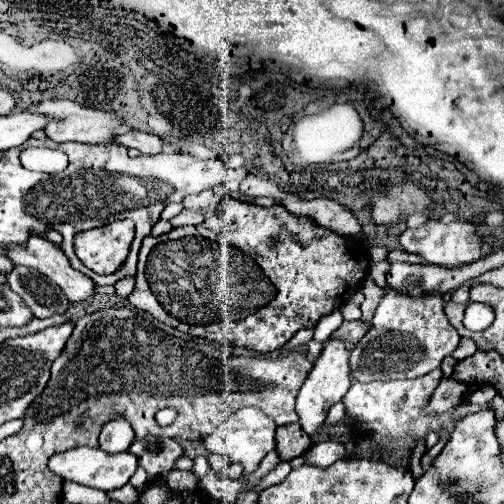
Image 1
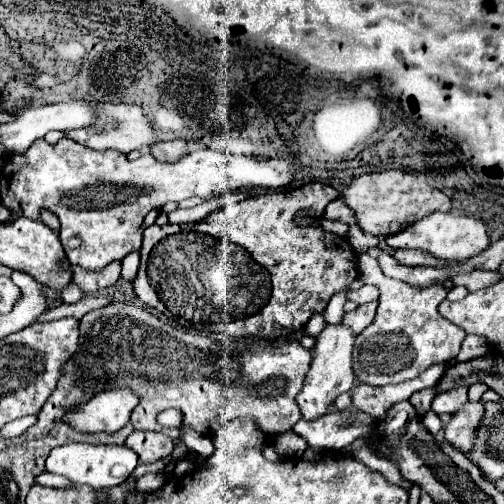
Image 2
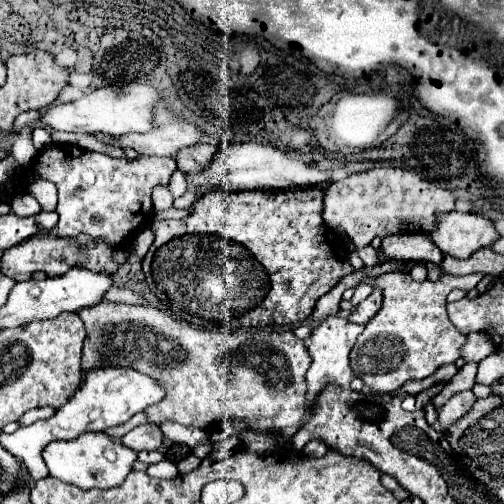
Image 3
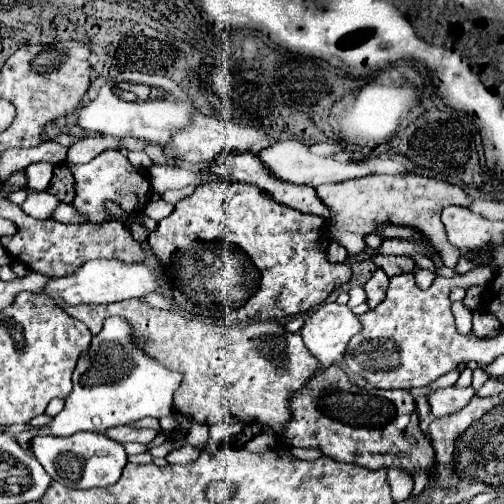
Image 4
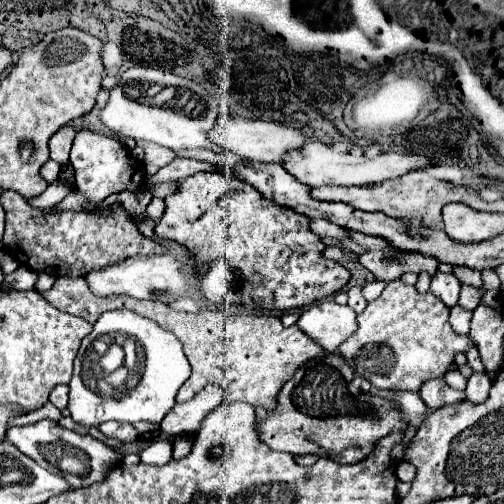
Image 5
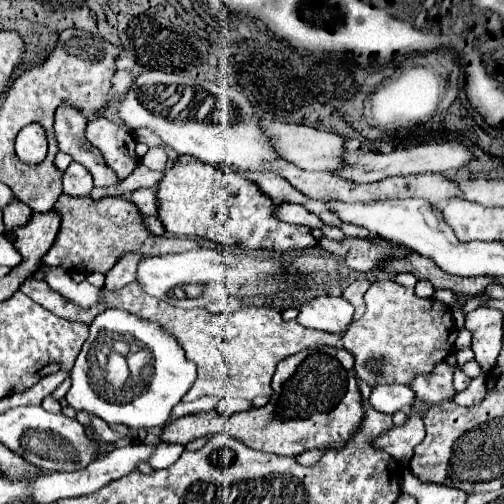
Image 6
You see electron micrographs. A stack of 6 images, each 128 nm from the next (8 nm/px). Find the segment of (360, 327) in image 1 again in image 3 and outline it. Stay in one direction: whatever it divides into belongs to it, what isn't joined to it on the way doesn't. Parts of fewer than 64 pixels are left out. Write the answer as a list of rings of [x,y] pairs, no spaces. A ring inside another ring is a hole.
[[[376,286],[372,290],[372,294],[356,308],[356,312],[350,316],[352,322],[358,322],[358,324],[366,324],[378,310],[380,310],[380,304],[382,304],[382,292],[380,288]]]

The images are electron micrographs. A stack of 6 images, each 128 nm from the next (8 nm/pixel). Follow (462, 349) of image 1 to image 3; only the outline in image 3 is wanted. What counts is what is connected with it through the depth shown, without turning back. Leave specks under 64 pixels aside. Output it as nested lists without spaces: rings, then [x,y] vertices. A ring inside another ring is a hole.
[[[484,332],[478,334],[468,334],[468,344],[464,344],[464,352],[462,358],[466,362],[480,362],[484,360],[488,354],[492,354],[496,350],[496,346],[492,344],[492,338]]]

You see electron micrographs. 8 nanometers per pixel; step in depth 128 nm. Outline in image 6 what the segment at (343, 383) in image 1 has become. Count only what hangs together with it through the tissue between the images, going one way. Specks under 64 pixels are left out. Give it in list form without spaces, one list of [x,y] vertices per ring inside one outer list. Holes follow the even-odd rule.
[[[316,296],[302,304],[298,314],[298,324],[306,328],[326,330],[326,332],[342,332],[352,322],[354,308],[342,296]]]

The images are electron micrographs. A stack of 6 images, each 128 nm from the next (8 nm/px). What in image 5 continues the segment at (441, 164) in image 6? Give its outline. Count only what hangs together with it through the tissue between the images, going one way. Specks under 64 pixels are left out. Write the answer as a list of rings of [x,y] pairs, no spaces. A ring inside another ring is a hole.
[[[312,140],[302,150],[292,150],[284,158],[282,166],[298,182],[314,188],[314,186],[370,186],[370,184],[376,184],[376,182],[400,178],[408,172],[412,172],[412,170],[424,170],[432,164],[434,162],[428,156],[422,156],[422,154],[396,154],[396,152],[380,154],[380,156],[368,160],[366,156],[354,156],[350,152],[338,152],[328,144]]]

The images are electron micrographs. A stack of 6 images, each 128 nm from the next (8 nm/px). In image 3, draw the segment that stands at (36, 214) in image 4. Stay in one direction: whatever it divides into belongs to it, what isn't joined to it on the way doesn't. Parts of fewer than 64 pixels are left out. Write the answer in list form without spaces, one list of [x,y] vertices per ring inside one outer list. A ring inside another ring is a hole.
[[[20,192],[20,194],[16,194],[14,200],[12,200],[12,212],[14,212],[16,216],[34,216],[34,214],[38,214],[40,210],[42,210],[42,208],[40,208],[38,200],[36,200],[32,194],[28,194],[28,192]]]

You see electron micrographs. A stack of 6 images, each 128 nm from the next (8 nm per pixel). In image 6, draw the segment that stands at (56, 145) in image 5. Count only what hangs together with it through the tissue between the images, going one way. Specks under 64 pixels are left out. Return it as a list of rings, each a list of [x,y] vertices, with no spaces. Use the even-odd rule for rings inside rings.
[[[70,104],[58,106],[56,122],[54,122],[58,148],[62,152],[68,152],[74,158],[74,162],[80,162],[90,170],[96,188],[108,188],[120,184],[122,180],[112,172],[112,168],[108,168],[102,152],[92,142],[86,142],[88,140],[86,124],[88,120],[78,108]]]

